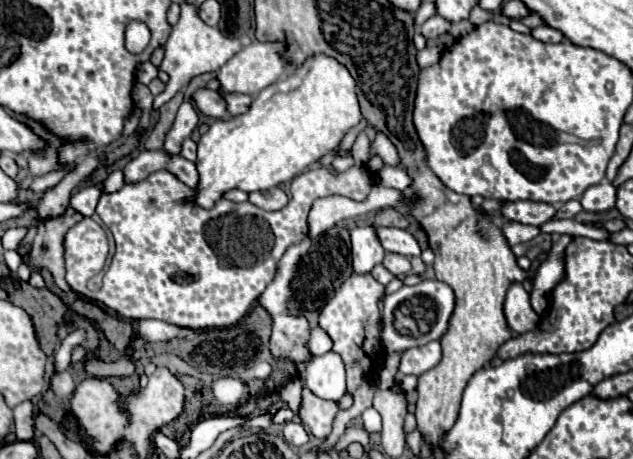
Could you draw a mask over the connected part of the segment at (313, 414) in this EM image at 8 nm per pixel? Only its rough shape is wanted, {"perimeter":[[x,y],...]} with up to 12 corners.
{"perimeter":[[304,388],[302,424],[324,440],[338,406]]}

